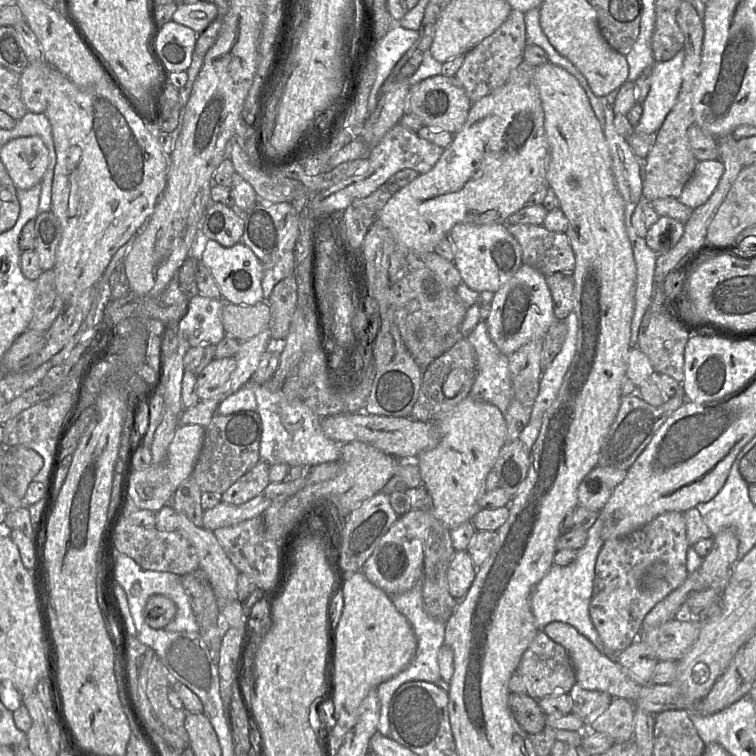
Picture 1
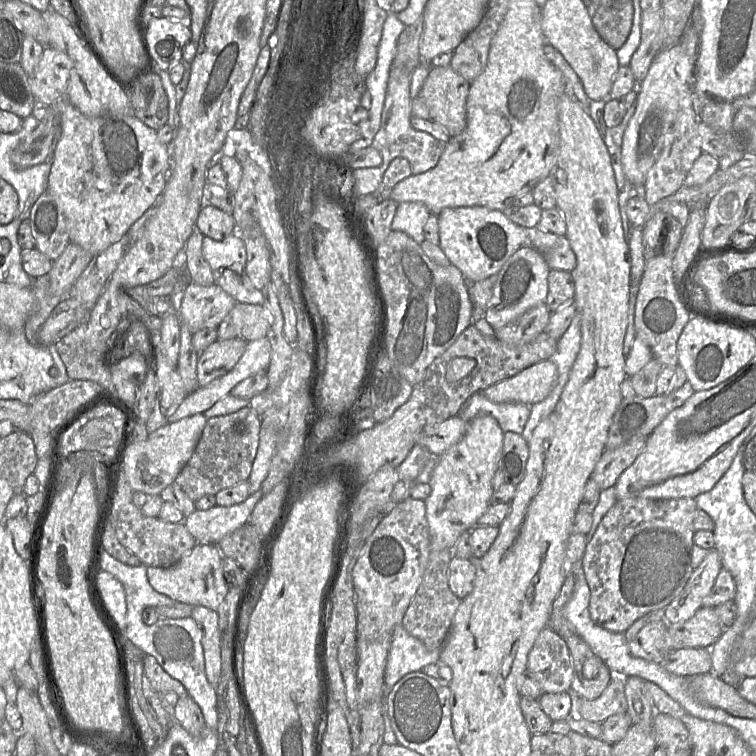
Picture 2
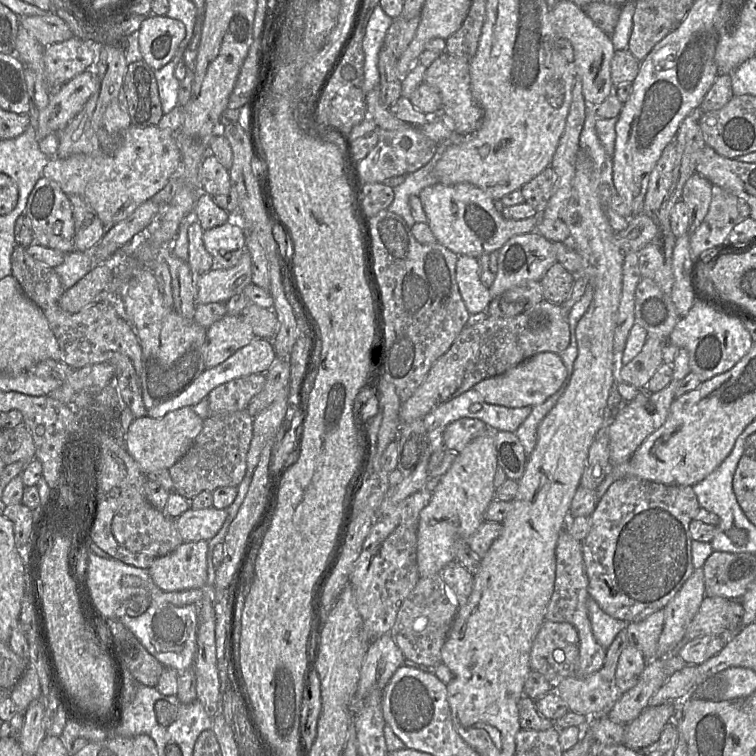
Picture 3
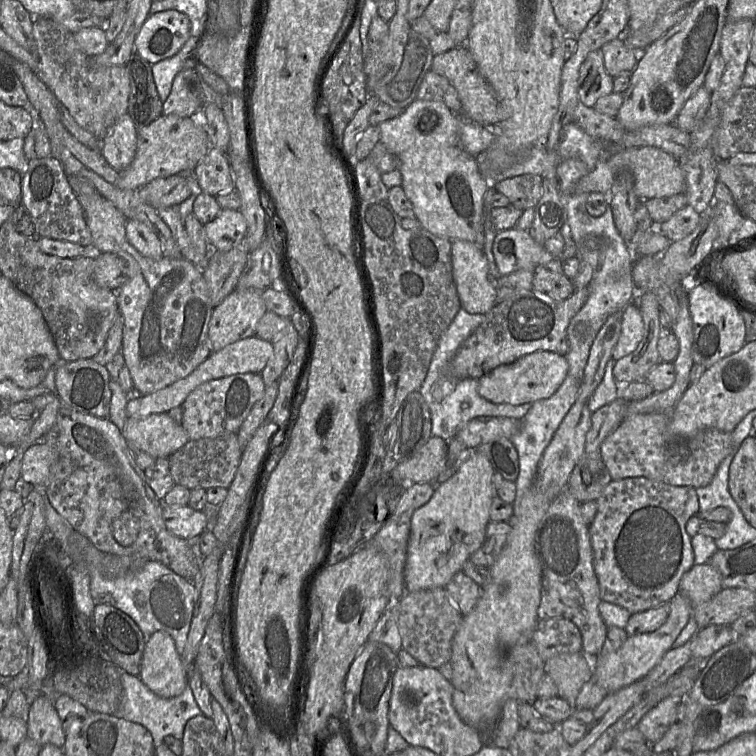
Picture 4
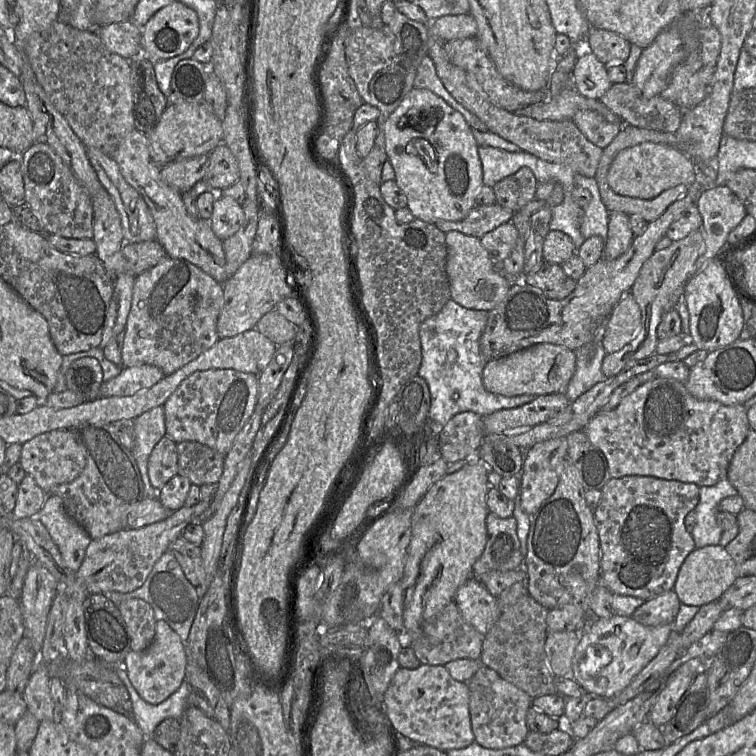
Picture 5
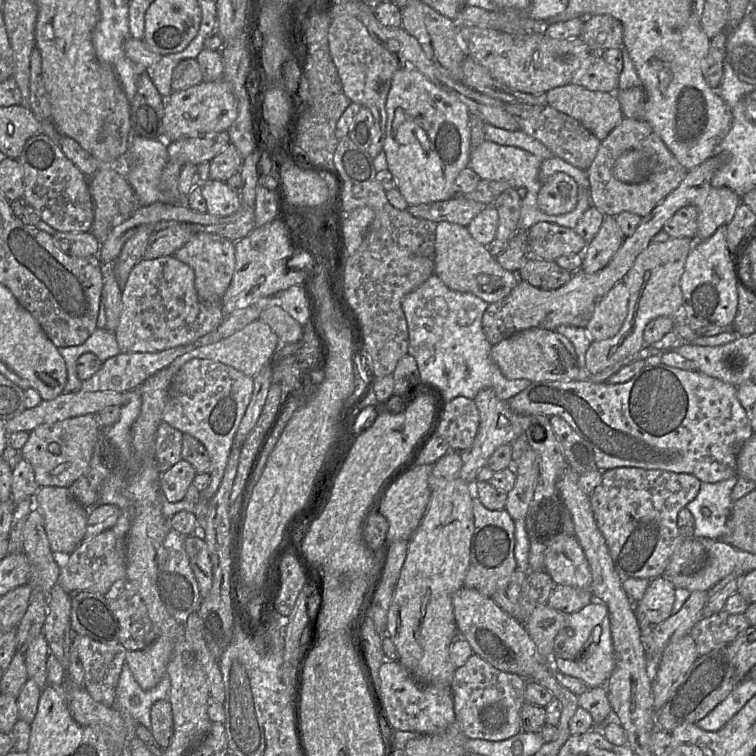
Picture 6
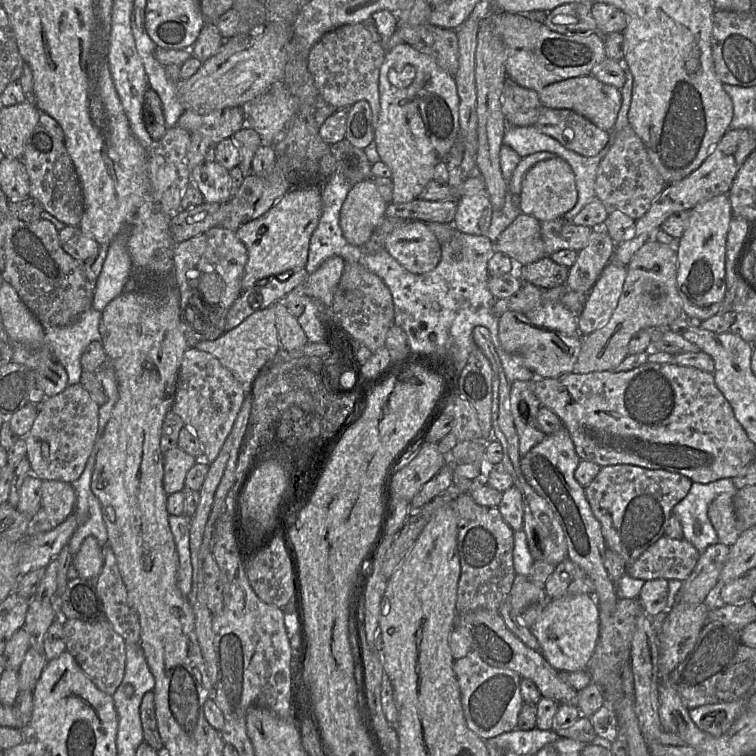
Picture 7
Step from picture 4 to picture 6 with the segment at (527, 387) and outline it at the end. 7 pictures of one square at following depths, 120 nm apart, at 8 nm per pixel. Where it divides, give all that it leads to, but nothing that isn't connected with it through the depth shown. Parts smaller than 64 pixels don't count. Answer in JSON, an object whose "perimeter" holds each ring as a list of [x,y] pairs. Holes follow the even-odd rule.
{"perimeter":[[[530,328],[494,345],[491,358],[508,379],[528,379],[531,383],[577,380],[578,357],[572,343],[554,330]]]}

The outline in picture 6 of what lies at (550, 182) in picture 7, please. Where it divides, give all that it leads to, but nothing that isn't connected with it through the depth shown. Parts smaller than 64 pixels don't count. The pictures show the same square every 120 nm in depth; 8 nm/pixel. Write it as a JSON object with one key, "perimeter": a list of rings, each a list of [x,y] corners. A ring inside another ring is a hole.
{"perimeter":[[[563,172],[551,175],[537,195],[539,209],[548,215],[563,215],[572,212],[578,202],[578,184]]]}

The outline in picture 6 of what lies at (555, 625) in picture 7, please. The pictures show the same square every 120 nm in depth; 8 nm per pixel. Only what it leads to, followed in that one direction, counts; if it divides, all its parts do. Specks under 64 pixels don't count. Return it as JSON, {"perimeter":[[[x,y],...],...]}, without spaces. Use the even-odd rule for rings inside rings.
{"perimeter":[[[600,601],[590,602],[580,611],[568,615],[567,627],[573,634],[554,649],[550,661],[554,671],[580,679],[587,688],[604,687],[617,662],[607,606]]]}

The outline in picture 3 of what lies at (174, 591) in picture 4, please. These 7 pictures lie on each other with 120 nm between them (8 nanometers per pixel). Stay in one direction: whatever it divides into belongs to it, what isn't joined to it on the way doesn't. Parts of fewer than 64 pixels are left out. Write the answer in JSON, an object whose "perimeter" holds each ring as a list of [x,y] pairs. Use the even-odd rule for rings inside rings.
{"perimeter":[[[137,591],[128,599],[135,596],[149,596],[150,605],[137,618],[129,616],[126,610],[126,614],[119,621],[137,637],[145,649],[164,667],[180,672],[192,666],[197,652],[197,605],[153,604],[153,594],[150,594],[149,591]]]}

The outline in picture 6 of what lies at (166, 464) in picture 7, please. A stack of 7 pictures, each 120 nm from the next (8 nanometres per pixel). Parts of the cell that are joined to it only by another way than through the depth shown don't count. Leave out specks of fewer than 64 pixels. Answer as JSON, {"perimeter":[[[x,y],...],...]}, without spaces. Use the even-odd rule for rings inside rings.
{"perimeter":[[[183,459],[161,474],[161,491],[169,503],[184,500],[187,489],[192,484],[196,474],[193,466]]]}

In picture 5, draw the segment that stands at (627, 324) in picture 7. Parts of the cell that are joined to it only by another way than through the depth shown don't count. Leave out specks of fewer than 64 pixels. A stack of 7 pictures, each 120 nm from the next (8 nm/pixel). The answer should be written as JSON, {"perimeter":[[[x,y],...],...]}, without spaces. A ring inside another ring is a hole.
{"perimeter":[[[699,229],[681,240],[673,241],[669,247],[663,250],[654,251],[642,265],[630,289],[641,311],[641,327],[634,339],[621,350],[606,354],[601,366],[606,377],[617,375],[632,360],[643,359],[655,353],[658,342],[657,327],[664,314],[674,309],[682,298],[684,285],[691,277],[695,262],[704,250],[704,234],[702,229]]]}

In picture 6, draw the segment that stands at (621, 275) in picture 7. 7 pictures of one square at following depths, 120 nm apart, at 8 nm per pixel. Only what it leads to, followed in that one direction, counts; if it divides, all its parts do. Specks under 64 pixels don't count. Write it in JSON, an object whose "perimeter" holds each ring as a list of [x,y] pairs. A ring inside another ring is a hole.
{"perimeter":[[[623,281],[616,283],[598,302],[585,327],[594,340],[614,337],[628,313],[629,291]]]}

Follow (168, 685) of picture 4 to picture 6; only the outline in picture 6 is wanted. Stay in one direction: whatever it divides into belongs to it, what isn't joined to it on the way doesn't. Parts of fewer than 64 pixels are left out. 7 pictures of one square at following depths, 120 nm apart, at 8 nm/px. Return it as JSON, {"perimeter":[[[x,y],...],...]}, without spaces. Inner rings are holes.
{"perimeter":[[[159,635],[147,648],[126,652],[125,662],[143,690],[153,689],[166,675],[172,650],[172,640],[167,636]]]}

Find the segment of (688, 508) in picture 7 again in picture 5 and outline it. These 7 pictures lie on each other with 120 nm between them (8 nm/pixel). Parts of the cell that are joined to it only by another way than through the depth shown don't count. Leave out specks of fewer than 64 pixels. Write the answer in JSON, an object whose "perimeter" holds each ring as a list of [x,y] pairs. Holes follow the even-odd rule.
{"perimeter":[[[727,478],[713,486],[699,487],[699,502],[693,510],[696,515],[696,524],[691,534],[695,548],[709,545],[725,547],[737,536],[737,524],[722,532],[716,521],[720,501],[737,494],[737,490]]]}

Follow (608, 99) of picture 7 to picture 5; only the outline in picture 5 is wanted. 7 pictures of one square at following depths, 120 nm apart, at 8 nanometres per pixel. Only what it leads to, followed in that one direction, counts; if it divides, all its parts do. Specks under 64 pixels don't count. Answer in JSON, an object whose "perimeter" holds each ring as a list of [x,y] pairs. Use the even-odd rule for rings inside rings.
{"perimeter":[[[579,110],[572,117],[573,123],[594,145],[604,149],[621,131],[622,121],[608,122],[600,114],[590,110]]]}

